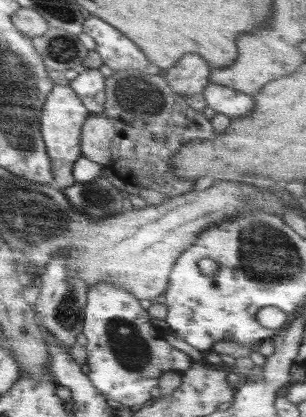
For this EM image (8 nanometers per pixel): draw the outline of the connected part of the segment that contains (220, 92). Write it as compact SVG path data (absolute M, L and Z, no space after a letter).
M208 83L201 94L216 113L225 114L231 120L239 119L255 108L253 94L245 94L227 86Z

